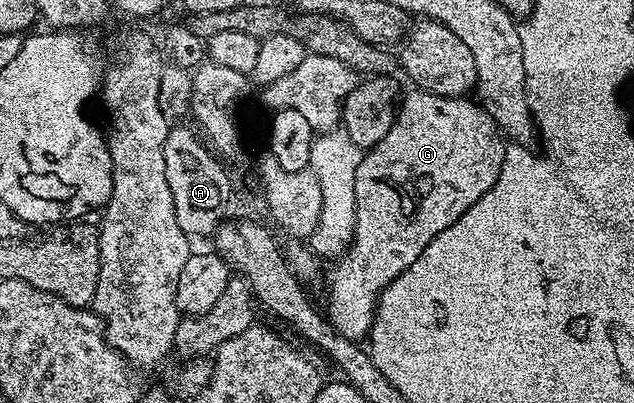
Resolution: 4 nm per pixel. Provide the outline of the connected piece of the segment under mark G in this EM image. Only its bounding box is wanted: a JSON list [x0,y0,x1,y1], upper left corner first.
[325,89,505,341]

